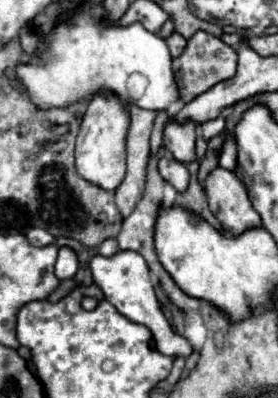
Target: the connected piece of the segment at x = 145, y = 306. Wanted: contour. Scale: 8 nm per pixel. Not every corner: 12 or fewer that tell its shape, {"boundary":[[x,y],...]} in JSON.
{"boundary":[[133,250],[91,258],[93,280],[129,320],[149,326],[159,352],[189,358]]}

